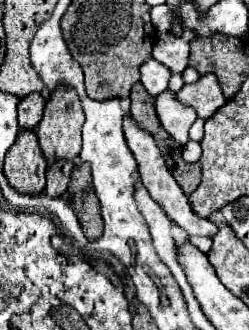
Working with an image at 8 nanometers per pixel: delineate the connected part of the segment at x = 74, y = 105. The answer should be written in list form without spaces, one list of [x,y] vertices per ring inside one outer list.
[[[64,86],[56,88],[44,106],[44,116],[42,116],[40,124],[36,126],[38,144],[40,144],[42,154],[48,164],[52,164],[56,160],[74,160],[80,154],[82,124],[84,124],[84,112],[82,112],[82,106],[80,106],[80,100],[78,100],[78,94],[74,92],[74,88],[64,88]]]

